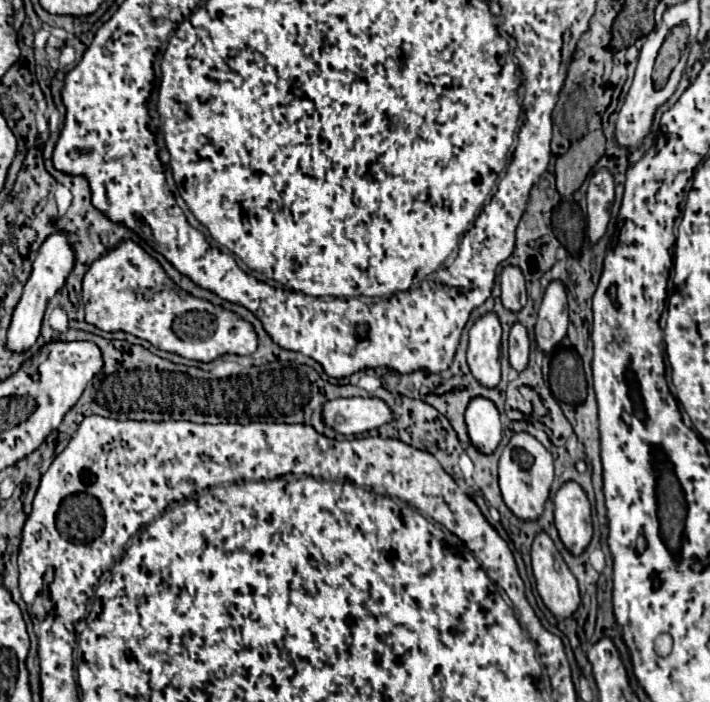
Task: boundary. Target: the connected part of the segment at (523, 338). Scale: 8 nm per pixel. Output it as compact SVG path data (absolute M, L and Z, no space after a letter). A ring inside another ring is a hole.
M516 322L512 326L508 342L510 342L510 364L512 364L512 368L516 368L520 372L526 368L528 352L530 352L530 340L528 340L524 324Z

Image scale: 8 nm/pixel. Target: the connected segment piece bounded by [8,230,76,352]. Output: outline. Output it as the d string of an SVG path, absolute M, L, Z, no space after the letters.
M58 230L42 242L42 246L38 248L36 260L32 262L30 278L24 284L24 294L22 294L18 306L14 308L14 314L12 314L12 324L8 328L8 348L10 350L24 352L36 342L36 338L40 336L40 324L42 324L46 304L64 286L64 280L68 278L68 274L74 268L74 262L76 260L74 260L74 250L72 250L72 242L70 242L68 232Z

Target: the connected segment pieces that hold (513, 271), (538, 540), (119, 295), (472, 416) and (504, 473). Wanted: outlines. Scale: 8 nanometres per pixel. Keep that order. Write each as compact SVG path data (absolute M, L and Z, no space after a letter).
M506 266L502 270L500 286L502 286L502 304L508 310L522 310L522 306L526 304L526 286L518 266Z
M546 532L536 534L534 542L532 542L532 572L534 572L534 580L536 580L536 588L538 594L542 596L544 604L550 608L550 612L556 618L568 618L576 612L576 608L580 606L580 592L578 592L578 582L574 578L574 574L570 572L570 568L566 566L566 562L562 560L558 548L554 546L552 538Z
M132 240L118 242L106 256L94 260L84 274L84 304L86 304L86 322L98 326L106 332L124 330L142 340L152 342L156 348L176 352L190 360L210 362L222 354L252 354L258 346L258 334L250 322L240 318L238 314L224 310L222 306L214 306L208 300L194 298L192 294L184 292L172 278L164 272L160 262L152 258L140 244Z
M474 396L466 408L466 424L468 424L468 434L472 444L480 452L492 454L502 438L500 414L494 402L482 396Z
M516 432L504 446L498 462L498 484L506 506L520 520L536 520L544 512L550 486L554 480L554 464L550 452L528 432Z

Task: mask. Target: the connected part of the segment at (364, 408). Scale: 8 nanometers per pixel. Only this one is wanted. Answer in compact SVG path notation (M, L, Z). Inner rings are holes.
M336 398L326 404L322 416L330 428L344 436L368 432L396 418L390 406L380 398Z

